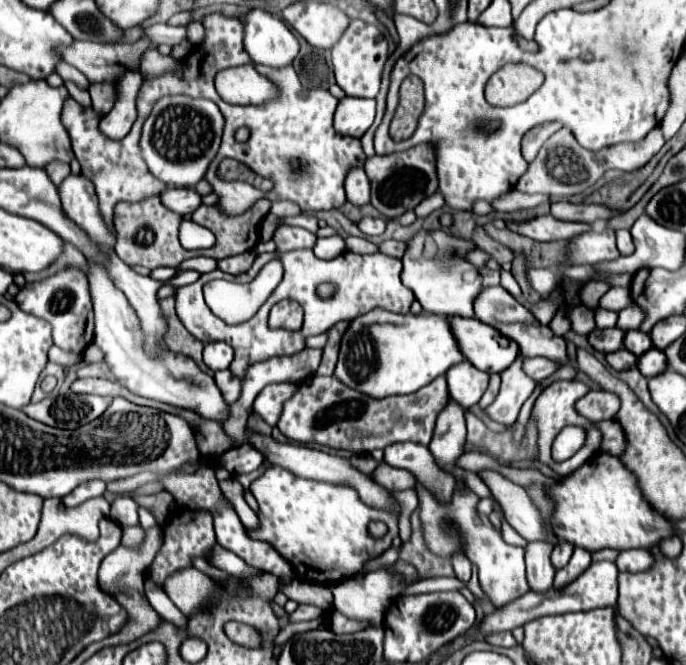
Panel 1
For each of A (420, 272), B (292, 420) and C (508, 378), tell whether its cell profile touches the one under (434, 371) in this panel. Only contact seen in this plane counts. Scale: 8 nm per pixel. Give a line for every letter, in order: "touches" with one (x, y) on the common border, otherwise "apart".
A: touches (438, 314)
B: touches (384, 397)
C: apart

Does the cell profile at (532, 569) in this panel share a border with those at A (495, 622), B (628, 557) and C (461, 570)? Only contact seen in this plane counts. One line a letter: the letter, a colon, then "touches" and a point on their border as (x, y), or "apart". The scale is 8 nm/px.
A: touches (540, 590)
B: apart
C: apart

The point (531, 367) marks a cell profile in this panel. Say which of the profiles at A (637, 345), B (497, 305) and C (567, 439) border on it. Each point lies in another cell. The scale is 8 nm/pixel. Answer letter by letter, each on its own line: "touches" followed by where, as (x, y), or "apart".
A: apart
B: touches (545, 357)
C: apart

